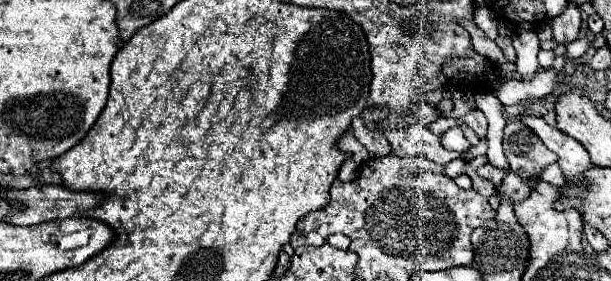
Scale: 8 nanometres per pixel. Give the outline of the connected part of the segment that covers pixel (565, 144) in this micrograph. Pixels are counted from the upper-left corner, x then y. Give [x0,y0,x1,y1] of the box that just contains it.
[519,115,593,183]

